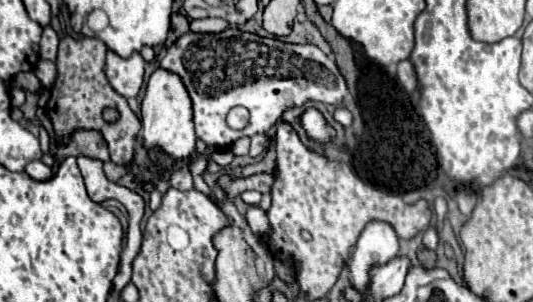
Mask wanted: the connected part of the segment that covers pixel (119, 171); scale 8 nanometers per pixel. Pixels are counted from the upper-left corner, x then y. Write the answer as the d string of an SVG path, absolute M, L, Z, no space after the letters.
M107 162L107 164L103 164L103 170L105 170L105 176L107 176L107 180L111 180L111 182L117 182L123 174L127 174L127 168L121 168L121 166L117 166L117 164L113 164L113 162Z

